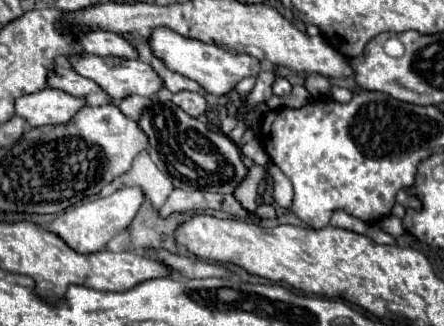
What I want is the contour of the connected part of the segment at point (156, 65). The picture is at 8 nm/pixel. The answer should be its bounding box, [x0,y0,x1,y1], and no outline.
[151,57,201,93]

